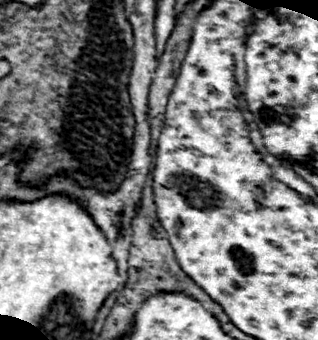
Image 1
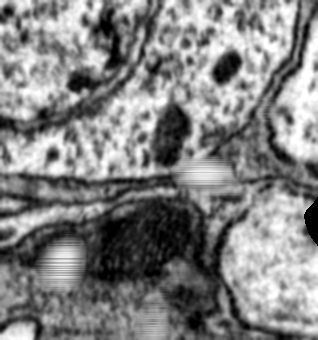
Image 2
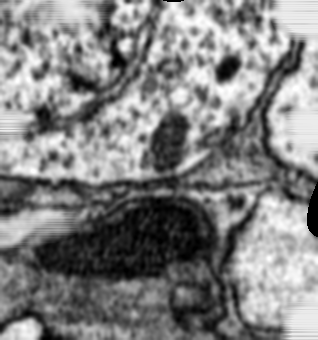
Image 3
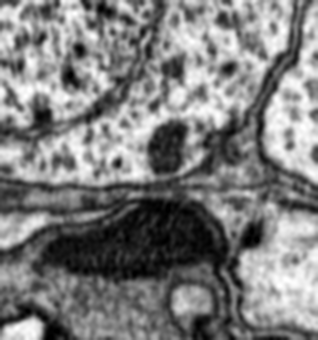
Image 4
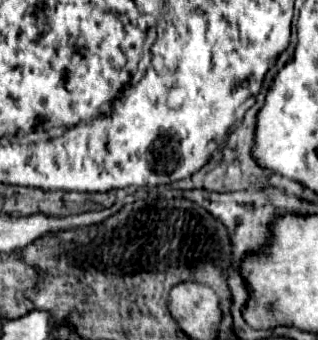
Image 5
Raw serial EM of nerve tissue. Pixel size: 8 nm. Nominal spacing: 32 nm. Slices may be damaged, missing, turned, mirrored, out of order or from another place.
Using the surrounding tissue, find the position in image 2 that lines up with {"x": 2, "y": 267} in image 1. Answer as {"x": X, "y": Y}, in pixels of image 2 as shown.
{"x": 293, "y": 297}

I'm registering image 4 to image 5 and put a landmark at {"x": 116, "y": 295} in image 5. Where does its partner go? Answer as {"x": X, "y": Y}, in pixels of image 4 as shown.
{"x": 116, "y": 295}

